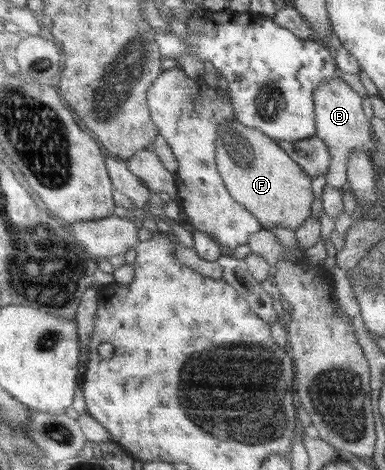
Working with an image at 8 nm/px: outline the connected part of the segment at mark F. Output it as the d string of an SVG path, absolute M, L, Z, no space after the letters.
M235 119L217 125L215 165L228 194L261 224L263 229L281 226L294 232L310 214L312 190L310 177L269 136L248 128Z

